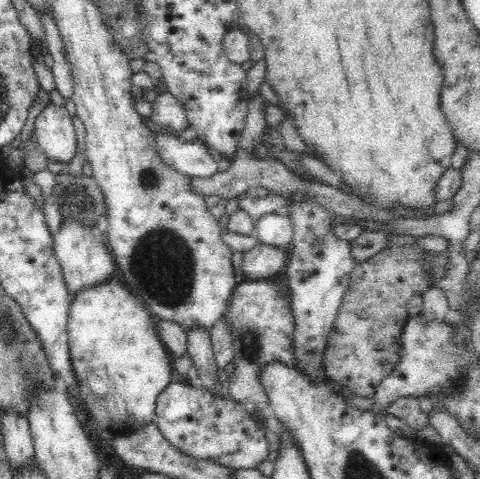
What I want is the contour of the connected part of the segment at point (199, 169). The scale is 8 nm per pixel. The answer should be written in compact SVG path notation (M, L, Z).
M166 131L155 134L160 159L178 173L189 177L208 177L218 171L217 155L201 141L186 141Z

